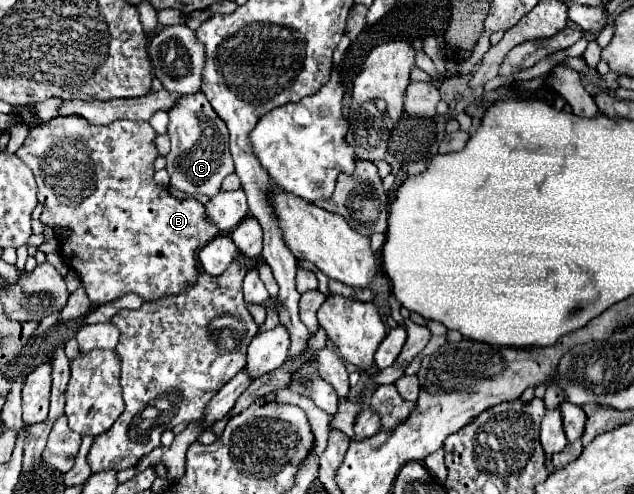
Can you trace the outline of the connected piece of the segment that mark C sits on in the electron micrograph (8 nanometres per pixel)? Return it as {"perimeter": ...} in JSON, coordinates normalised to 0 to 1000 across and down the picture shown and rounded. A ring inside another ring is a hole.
{"perimeter":[[[322,186],[290,190],[265,223],[265,279],[271,283],[271,304],[262,316],[262,344],[268,352],[268,385],[287,385],[297,393],[341,397],[347,389],[350,364],[369,348],[369,328],[363,312],[363,271],[353,243],[334,223]]]}

